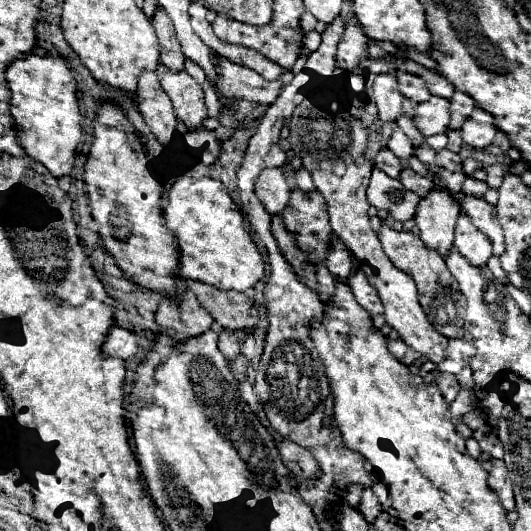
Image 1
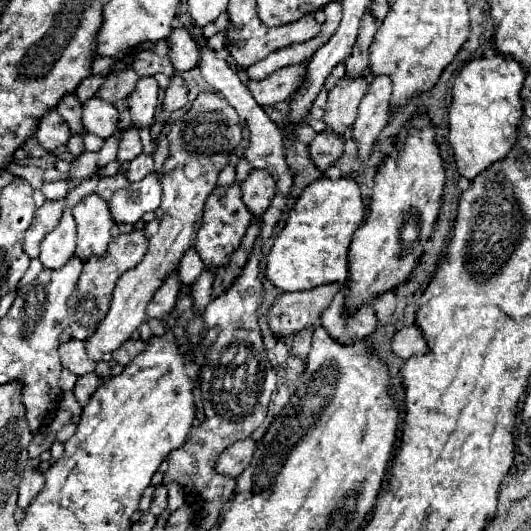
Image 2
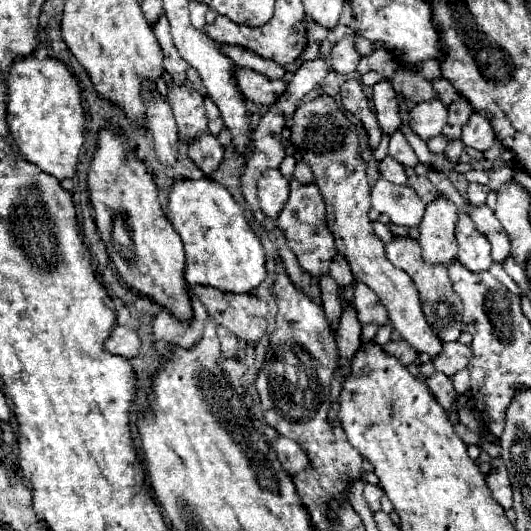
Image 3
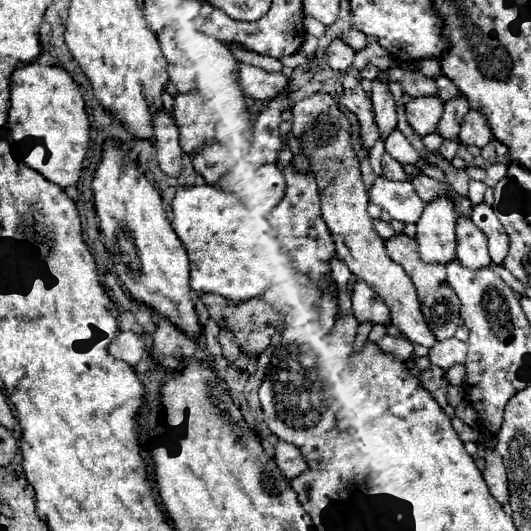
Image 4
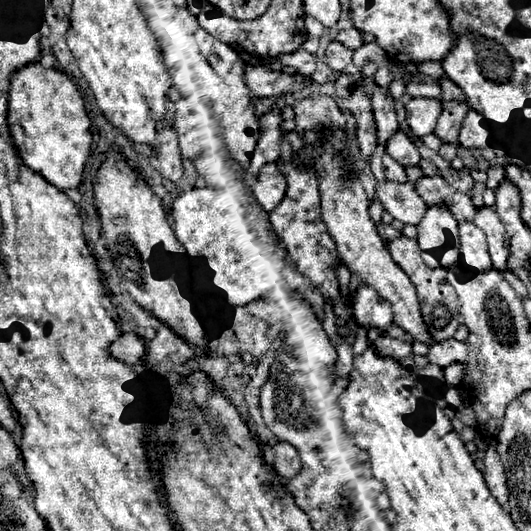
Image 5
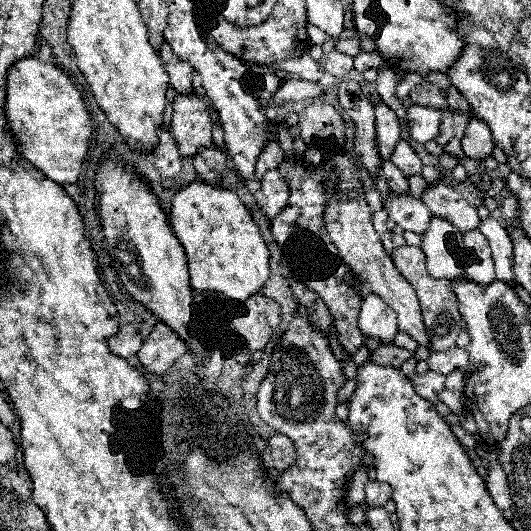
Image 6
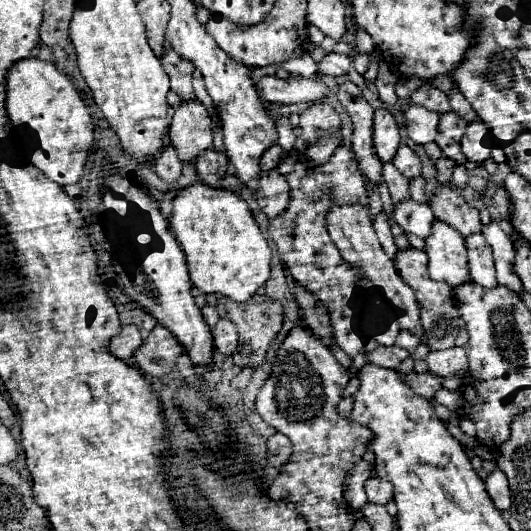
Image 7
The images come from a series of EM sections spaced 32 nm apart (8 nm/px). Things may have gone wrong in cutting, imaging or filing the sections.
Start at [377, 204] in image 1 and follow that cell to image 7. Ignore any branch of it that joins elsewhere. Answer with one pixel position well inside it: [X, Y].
[416, 219]

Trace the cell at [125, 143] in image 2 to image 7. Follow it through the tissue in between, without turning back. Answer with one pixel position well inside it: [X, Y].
[408, 162]

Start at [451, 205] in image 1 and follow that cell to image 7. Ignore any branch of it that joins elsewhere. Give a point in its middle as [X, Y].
[446, 247]

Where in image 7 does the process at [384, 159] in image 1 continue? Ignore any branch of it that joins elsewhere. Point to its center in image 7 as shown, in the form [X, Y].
[398, 185]

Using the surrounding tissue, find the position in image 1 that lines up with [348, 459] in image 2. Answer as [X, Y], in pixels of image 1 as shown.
[182, 459]

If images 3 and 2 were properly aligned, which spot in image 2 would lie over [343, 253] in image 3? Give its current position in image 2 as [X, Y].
[187, 253]

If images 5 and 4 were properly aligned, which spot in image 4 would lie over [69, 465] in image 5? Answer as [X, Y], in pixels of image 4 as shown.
[69, 464]

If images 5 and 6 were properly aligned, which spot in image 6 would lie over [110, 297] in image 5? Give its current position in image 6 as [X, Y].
[107, 290]

